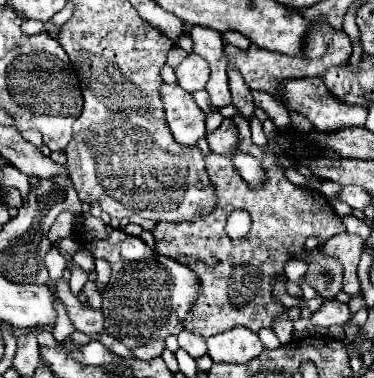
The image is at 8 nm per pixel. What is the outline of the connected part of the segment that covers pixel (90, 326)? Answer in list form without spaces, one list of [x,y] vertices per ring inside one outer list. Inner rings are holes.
[[[65,278],[57,280],[55,296],[67,308],[67,314],[69,314],[69,318],[77,330],[81,330],[85,334],[97,334],[103,330],[103,312],[91,308],[85,302],[79,302],[79,298],[71,292],[69,282]]]

